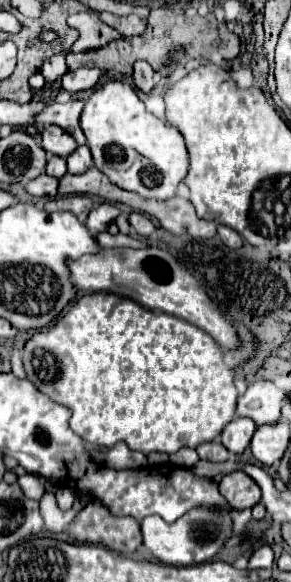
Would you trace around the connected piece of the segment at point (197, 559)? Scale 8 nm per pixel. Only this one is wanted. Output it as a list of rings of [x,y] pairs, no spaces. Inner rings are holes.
[[[194,508],[172,524],[164,522],[160,516],[146,516],[146,520],[140,522],[140,530],[142,544],[152,552],[152,556],[158,558],[162,564],[172,566],[190,566],[210,560],[232,534],[230,520],[226,514],[208,512],[204,508]]]

